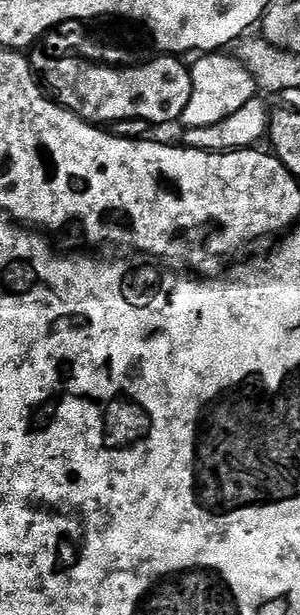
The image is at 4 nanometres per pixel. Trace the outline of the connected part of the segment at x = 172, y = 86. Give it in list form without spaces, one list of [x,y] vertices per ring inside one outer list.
[[[34,53],[29,57],[31,68],[41,78],[42,88],[50,94],[55,104],[100,127],[106,126],[106,121],[135,121],[138,117],[155,125],[167,125],[170,121],[178,122],[185,107],[189,107],[191,71],[186,64],[183,66],[179,62],[182,60],[178,56],[159,55],[143,65],[134,65],[132,69],[117,69],[114,65],[100,65],[74,55],[50,57],[47,53]]]

